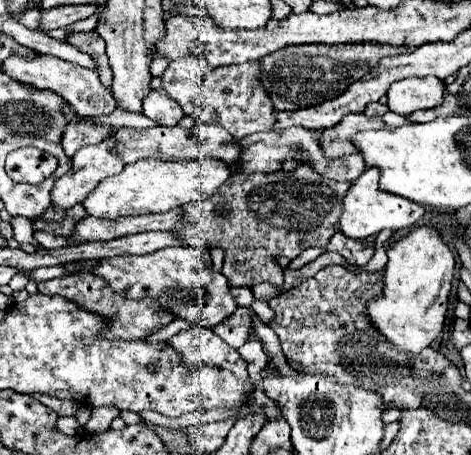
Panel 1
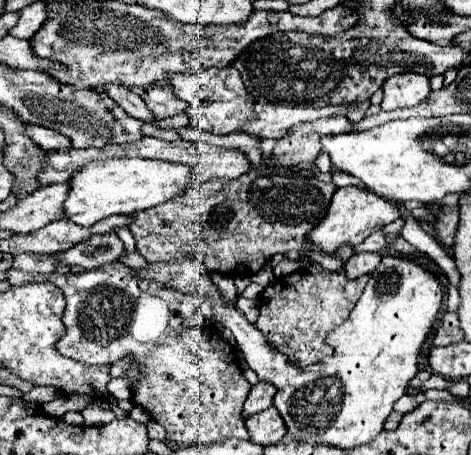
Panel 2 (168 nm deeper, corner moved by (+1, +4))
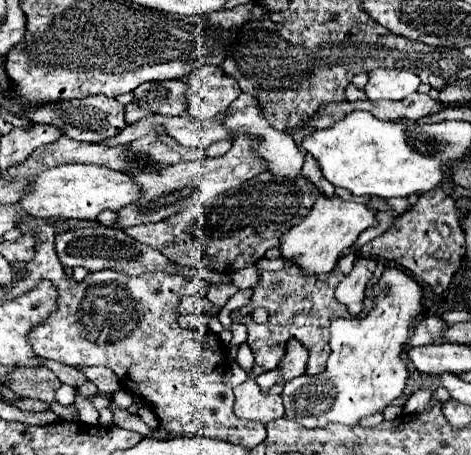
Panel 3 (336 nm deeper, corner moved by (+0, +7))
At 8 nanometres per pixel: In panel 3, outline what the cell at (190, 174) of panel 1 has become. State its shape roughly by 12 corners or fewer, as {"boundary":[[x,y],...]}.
{"boundary":[[63,164],[33,178],[35,218],[95,220],[139,200],[133,176]]}

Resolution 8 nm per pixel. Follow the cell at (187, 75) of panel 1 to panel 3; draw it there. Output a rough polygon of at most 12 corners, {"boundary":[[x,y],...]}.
{"boundary":[[221,66],[197,68],[187,82],[187,114],[207,120],[241,94]]}

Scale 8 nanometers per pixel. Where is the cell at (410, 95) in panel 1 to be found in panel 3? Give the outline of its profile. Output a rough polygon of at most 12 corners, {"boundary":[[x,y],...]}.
{"boundary":[[407,70],[369,72],[371,100],[403,100],[421,80]]}

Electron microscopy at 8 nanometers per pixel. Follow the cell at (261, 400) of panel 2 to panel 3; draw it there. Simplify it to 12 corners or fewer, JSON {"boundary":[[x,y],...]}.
{"boundary":[[297,340],[271,372],[255,380],[261,392],[305,372],[307,350]]}

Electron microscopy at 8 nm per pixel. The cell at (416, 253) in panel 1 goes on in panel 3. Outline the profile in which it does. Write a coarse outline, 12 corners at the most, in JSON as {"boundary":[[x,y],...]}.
{"boundary":[[385,268],[373,310],[329,326],[331,356],[283,386],[307,428],[357,426],[407,386],[425,290]]}

